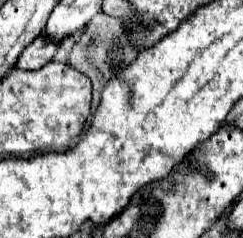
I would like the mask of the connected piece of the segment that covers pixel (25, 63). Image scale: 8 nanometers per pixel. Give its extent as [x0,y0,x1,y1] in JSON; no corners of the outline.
[17,37,59,69]

